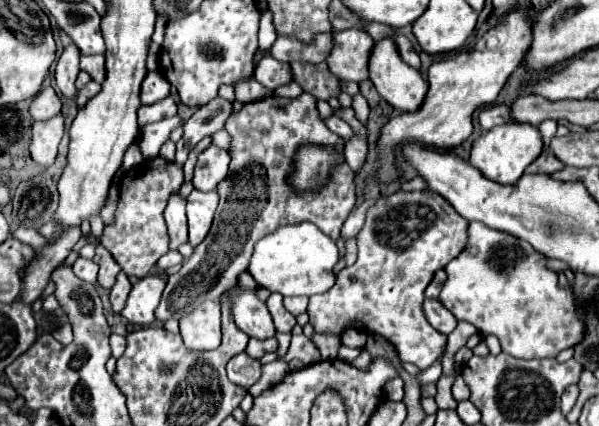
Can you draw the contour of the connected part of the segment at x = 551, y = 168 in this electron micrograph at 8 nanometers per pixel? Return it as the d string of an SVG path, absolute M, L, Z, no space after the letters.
M542 151L540 157L526 167L526 173L548 173L548 175L552 175L552 173L560 171L562 167L564 167L564 163L558 157L554 157L548 151Z

